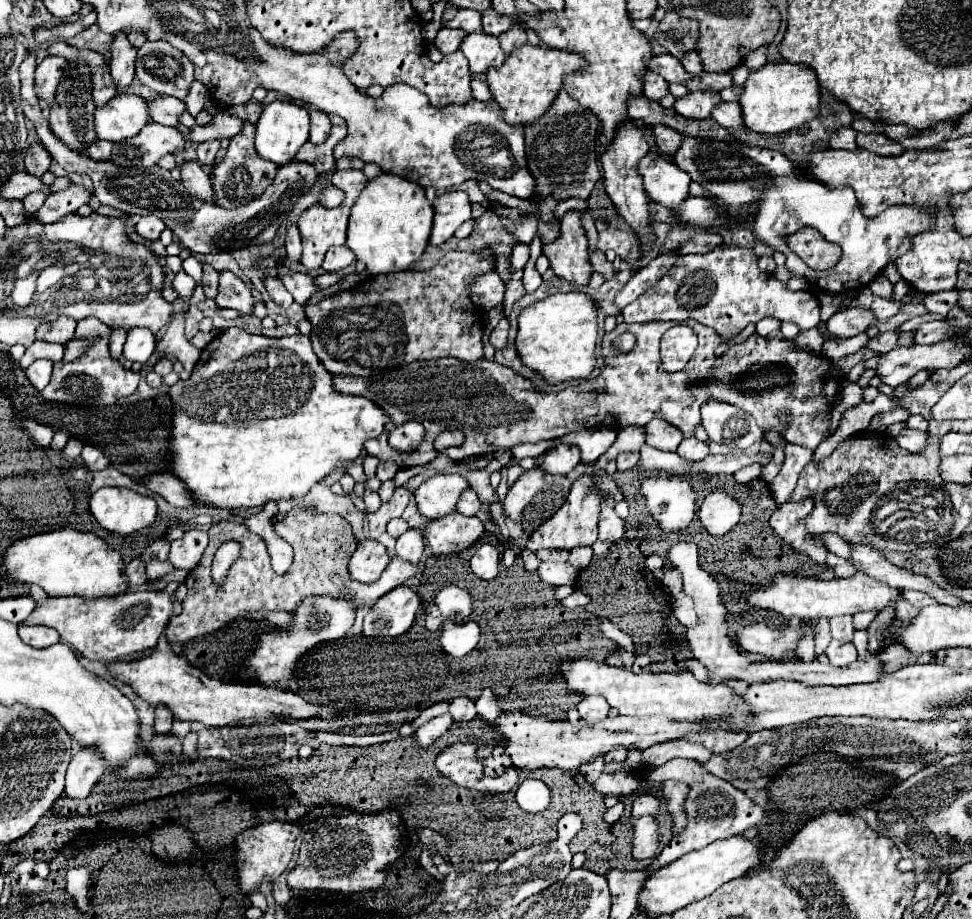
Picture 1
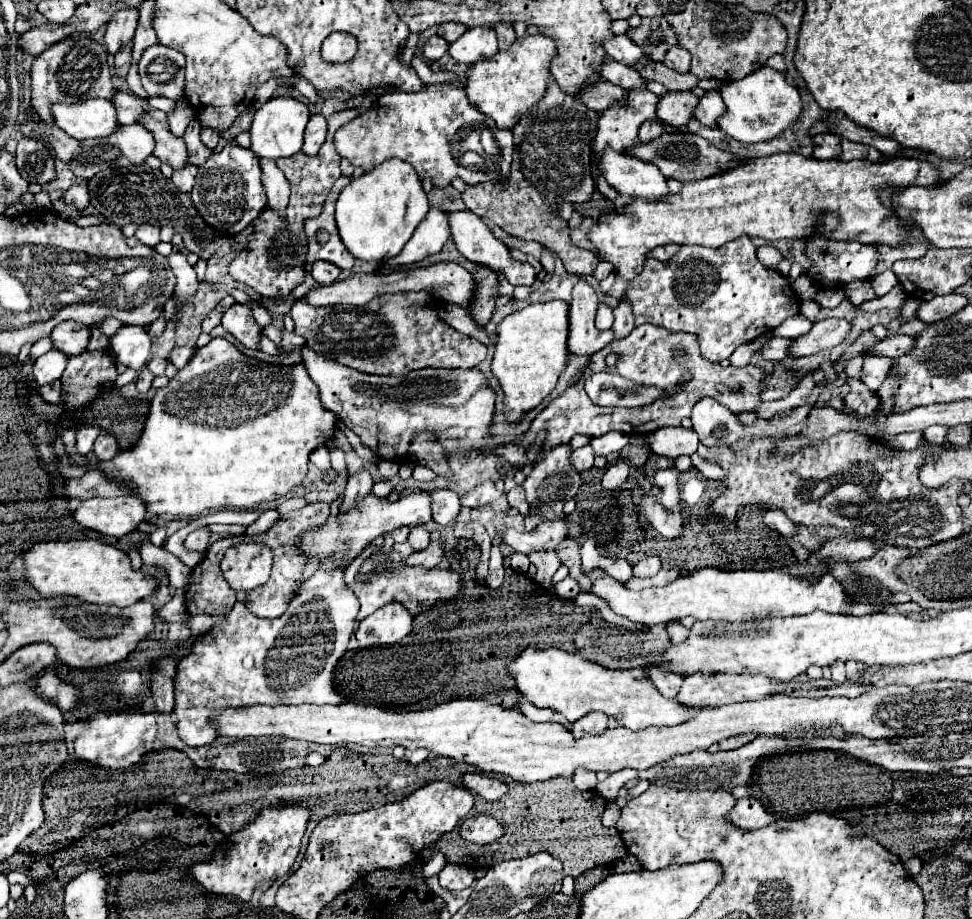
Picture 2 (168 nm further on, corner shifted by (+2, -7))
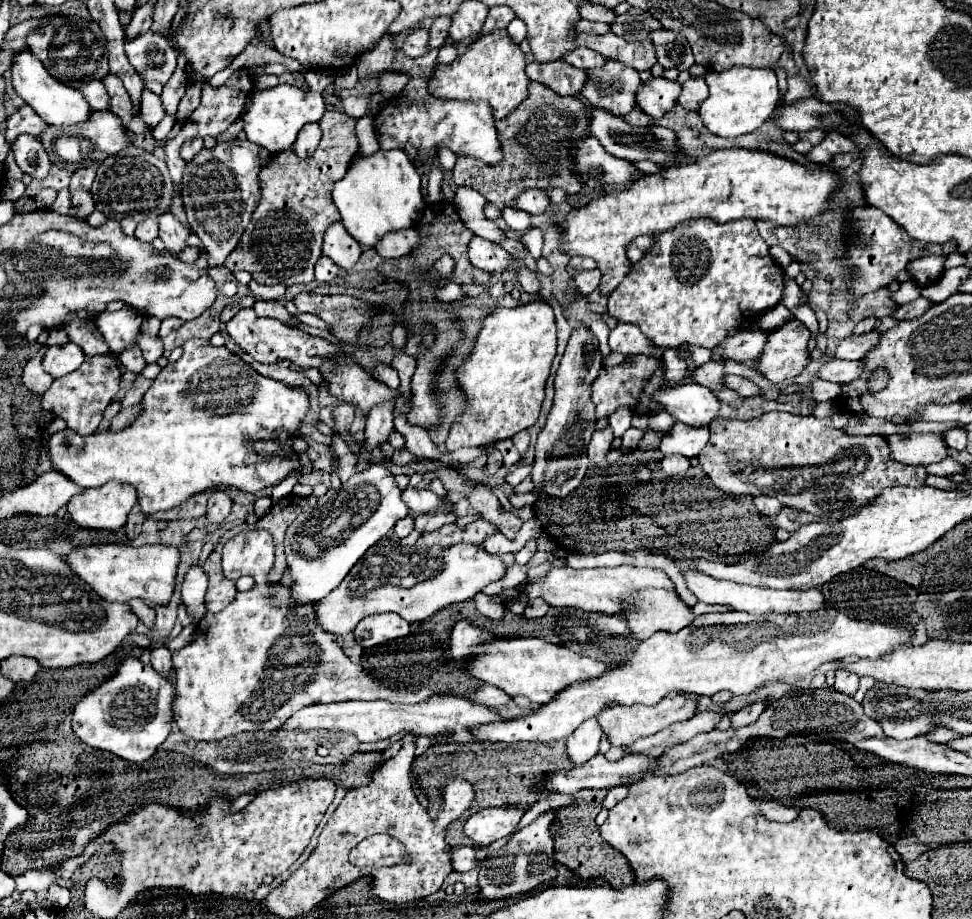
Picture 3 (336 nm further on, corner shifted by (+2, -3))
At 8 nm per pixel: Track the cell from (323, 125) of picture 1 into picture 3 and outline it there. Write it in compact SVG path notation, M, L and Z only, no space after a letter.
M308 124L308 126L304 126L304 130L300 130L300 134L298 134L292 150L296 152L296 156L308 158L308 156L314 154L320 138L322 138L320 126L318 124Z

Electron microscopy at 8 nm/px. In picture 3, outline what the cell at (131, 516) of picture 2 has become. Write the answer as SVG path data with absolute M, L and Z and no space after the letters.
M124 482L88 488L68 502L68 514L82 528L120 530L136 504L136 490Z

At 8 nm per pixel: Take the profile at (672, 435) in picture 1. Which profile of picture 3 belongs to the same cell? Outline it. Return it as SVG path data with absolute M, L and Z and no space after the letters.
M676 422L674 428L664 436L660 450L664 454L678 452L692 458L692 456L698 456L698 452L706 446L706 442L708 442L708 426L694 428L694 426Z

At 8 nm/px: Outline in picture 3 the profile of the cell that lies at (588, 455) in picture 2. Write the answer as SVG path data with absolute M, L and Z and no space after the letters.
M606 426L604 430L596 430L592 434L592 440L588 446L588 458L592 462L602 462L612 448L612 440L614 440L614 434L612 434L610 426Z

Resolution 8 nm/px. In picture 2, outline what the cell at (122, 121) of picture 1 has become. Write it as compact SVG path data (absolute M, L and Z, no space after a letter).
M88 98L78 104L64 104L52 108L56 126L62 128L68 136L86 140L86 138L108 138L118 130L116 108L112 100Z

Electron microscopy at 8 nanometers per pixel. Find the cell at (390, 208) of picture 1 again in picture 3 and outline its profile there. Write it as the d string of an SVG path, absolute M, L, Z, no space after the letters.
M400 148L378 150L372 156L358 154L346 176L332 186L332 202L352 238L364 246L376 246L384 234L414 226L414 220L418 220L424 210L420 176L408 154Z

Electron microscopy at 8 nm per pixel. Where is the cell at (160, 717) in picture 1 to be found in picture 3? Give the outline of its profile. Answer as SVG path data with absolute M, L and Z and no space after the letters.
M160 646L160 648L152 650L150 662L152 662L152 666L154 666L158 672L170 676L170 670L172 670L172 652L170 652L168 648Z

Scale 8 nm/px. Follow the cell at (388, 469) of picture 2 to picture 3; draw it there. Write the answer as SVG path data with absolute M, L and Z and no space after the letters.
M406 448L394 450L394 454L392 454L392 462L394 462L394 464L398 464L398 466L406 466L406 464L416 462L416 460L418 460L418 458L416 458L414 454L410 454Z

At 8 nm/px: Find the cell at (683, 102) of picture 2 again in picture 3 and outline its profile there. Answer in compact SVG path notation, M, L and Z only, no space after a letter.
M652 76L648 82L642 82L636 92L636 106L650 118L662 118L680 96L680 84L666 80L662 76Z

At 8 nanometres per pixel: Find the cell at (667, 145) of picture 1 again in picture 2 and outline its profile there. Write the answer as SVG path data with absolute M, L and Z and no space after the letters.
M648 120L640 126L640 142L652 142L664 134L664 126L658 120Z

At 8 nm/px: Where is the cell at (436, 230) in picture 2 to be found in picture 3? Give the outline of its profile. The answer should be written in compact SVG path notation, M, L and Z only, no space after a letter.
M410 228L390 232L376 244L376 252L382 258L400 258L400 256L406 256L412 248L416 248L418 240L420 240L420 234L416 234L416 230L410 230Z

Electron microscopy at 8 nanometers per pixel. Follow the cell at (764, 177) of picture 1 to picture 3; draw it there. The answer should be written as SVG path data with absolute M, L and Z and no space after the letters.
M592 108L588 132L604 146L604 150L608 150L608 154L616 158L650 160L654 164L674 164L676 162L676 134L672 134L672 130L664 130L660 126L634 128L634 126L628 126L620 116L614 116L600 108Z

